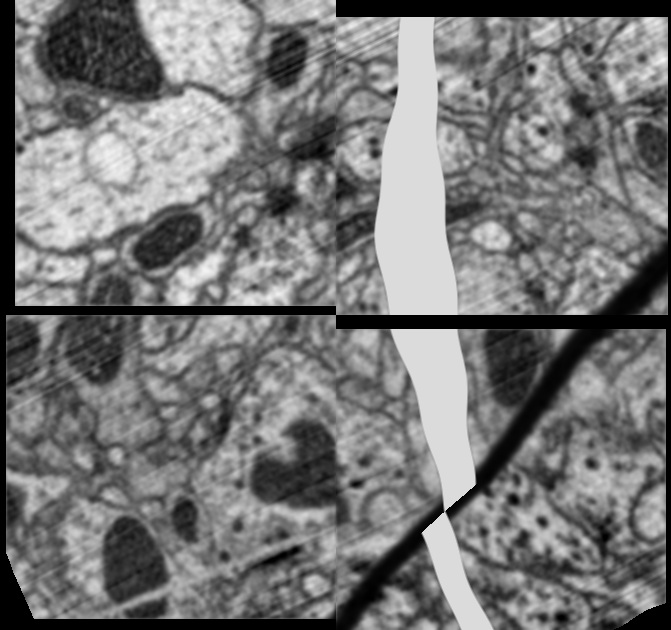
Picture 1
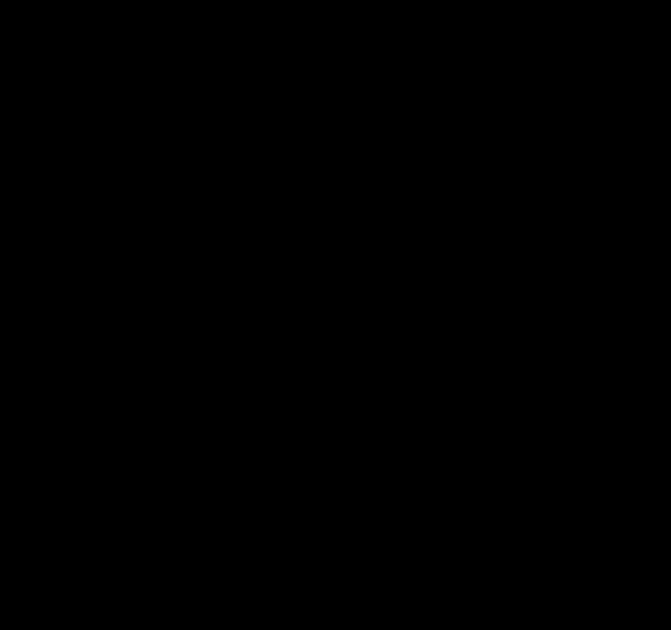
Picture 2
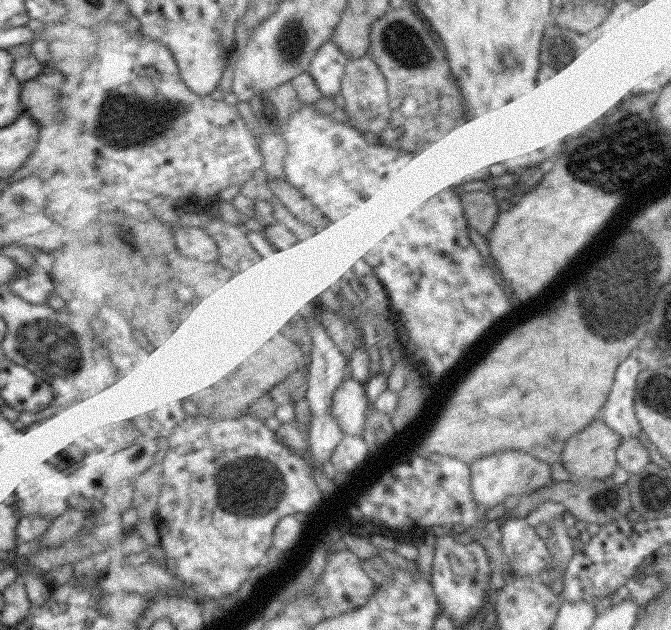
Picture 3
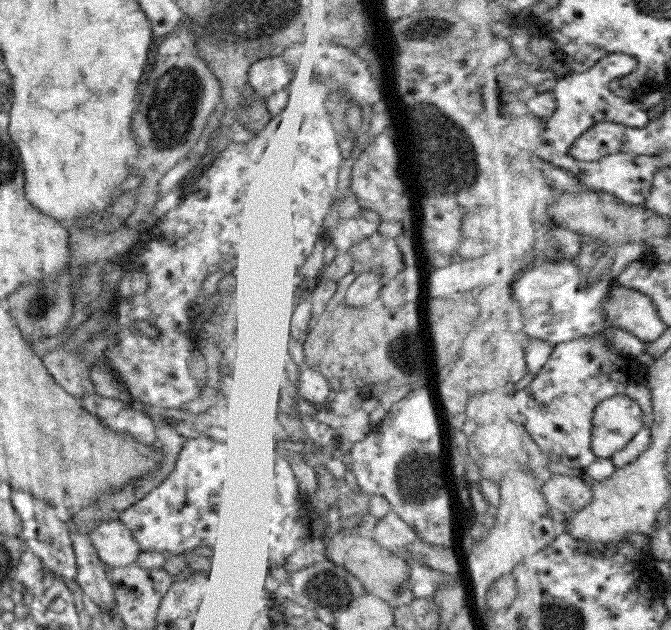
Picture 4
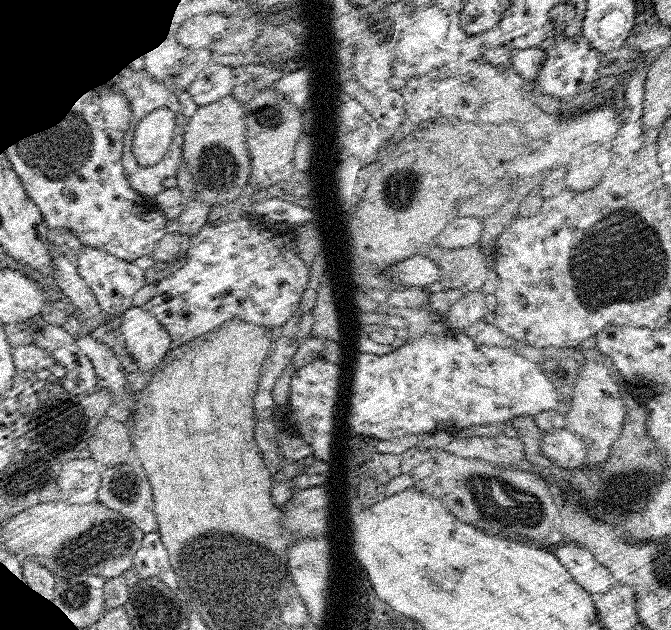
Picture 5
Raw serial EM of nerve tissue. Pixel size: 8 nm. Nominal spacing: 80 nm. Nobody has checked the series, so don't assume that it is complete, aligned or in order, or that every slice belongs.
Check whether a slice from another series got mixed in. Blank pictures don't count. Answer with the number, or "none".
none

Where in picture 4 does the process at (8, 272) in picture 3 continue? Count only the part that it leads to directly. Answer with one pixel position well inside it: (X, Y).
(629, 312)

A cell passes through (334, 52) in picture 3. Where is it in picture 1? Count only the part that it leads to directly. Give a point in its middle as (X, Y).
(152, 329)

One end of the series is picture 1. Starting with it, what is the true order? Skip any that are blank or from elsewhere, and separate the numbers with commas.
1, 4, 5, 3

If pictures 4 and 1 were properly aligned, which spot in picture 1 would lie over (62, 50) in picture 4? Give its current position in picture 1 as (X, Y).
(76, 181)

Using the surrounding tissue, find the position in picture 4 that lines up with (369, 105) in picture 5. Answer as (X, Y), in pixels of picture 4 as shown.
(463, 451)

